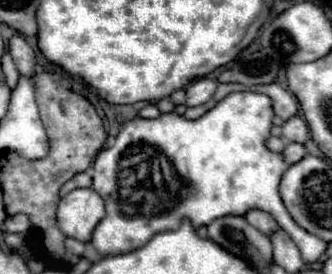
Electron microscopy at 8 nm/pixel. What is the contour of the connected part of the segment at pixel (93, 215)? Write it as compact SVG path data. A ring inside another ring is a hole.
M74 189L60 199L58 227L66 237L90 241L94 227L104 217L104 201L94 189Z

